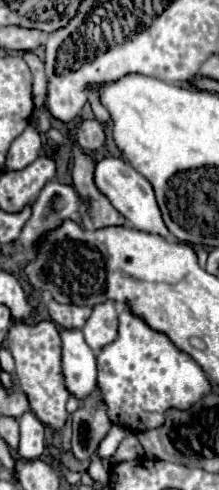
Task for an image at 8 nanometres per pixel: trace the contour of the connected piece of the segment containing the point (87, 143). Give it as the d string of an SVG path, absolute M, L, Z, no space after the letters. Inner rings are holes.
M84 120L76 132L76 142L82 150L98 150L104 144L104 130L98 120Z

